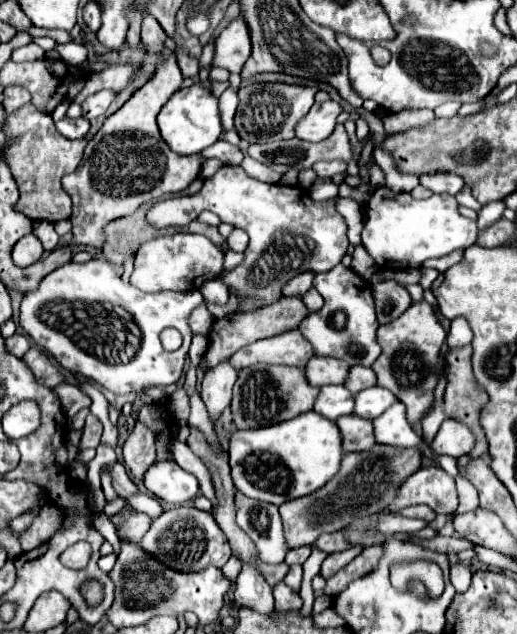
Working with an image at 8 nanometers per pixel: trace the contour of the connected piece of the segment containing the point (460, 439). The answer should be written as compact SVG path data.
M445 420L437 432L437 436L431 442L431 450L439 456L465 456L471 452L475 446L475 436L467 426L455 422L455 420Z

